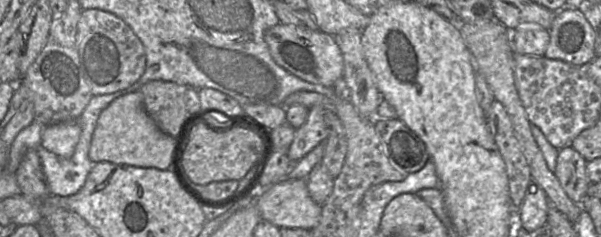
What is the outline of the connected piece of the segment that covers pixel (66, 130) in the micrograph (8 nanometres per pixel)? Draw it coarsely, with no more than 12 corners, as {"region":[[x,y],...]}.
{"region":[[78,120],[46,125],[41,145],[58,156],[74,154]]}

